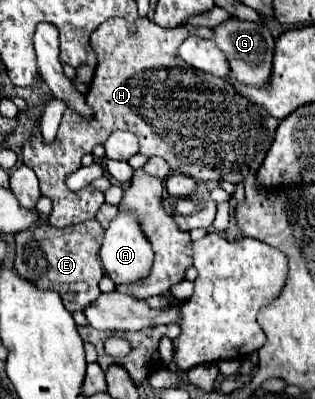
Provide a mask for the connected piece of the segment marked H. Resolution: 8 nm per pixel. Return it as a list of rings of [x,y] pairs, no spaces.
[[[111,18],[91,34],[91,47],[97,54],[97,70],[89,84],[89,92],[85,94],[85,102],[93,108],[93,118],[85,120],[83,116],[77,116],[77,112],[65,110],[57,130],[57,138],[51,144],[43,142],[41,128],[35,126],[31,136],[23,144],[23,152],[21,152],[23,164],[33,168],[39,178],[41,194],[51,198],[53,202],[53,210],[49,214],[51,226],[65,228],[65,226],[95,218],[97,208],[103,204],[103,192],[89,189],[89,186],[79,192],[71,192],[65,186],[65,178],[67,174],[75,172],[81,166],[83,156],[93,152],[97,144],[103,144],[113,130],[133,132],[139,138],[141,154],[149,158],[159,156],[171,166],[171,170],[187,174],[195,180],[219,182],[221,170],[223,170],[223,180],[231,184],[239,184],[245,180],[245,176],[257,172],[273,142],[279,120],[269,116],[263,108],[257,108],[249,100],[241,98],[235,92],[235,88],[223,78],[217,80],[213,74],[187,72],[187,64],[177,56],[177,48],[187,36],[193,36],[193,34],[211,38],[213,32],[209,28],[161,28],[149,18],[137,18],[135,30],[129,32],[125,20]]]

